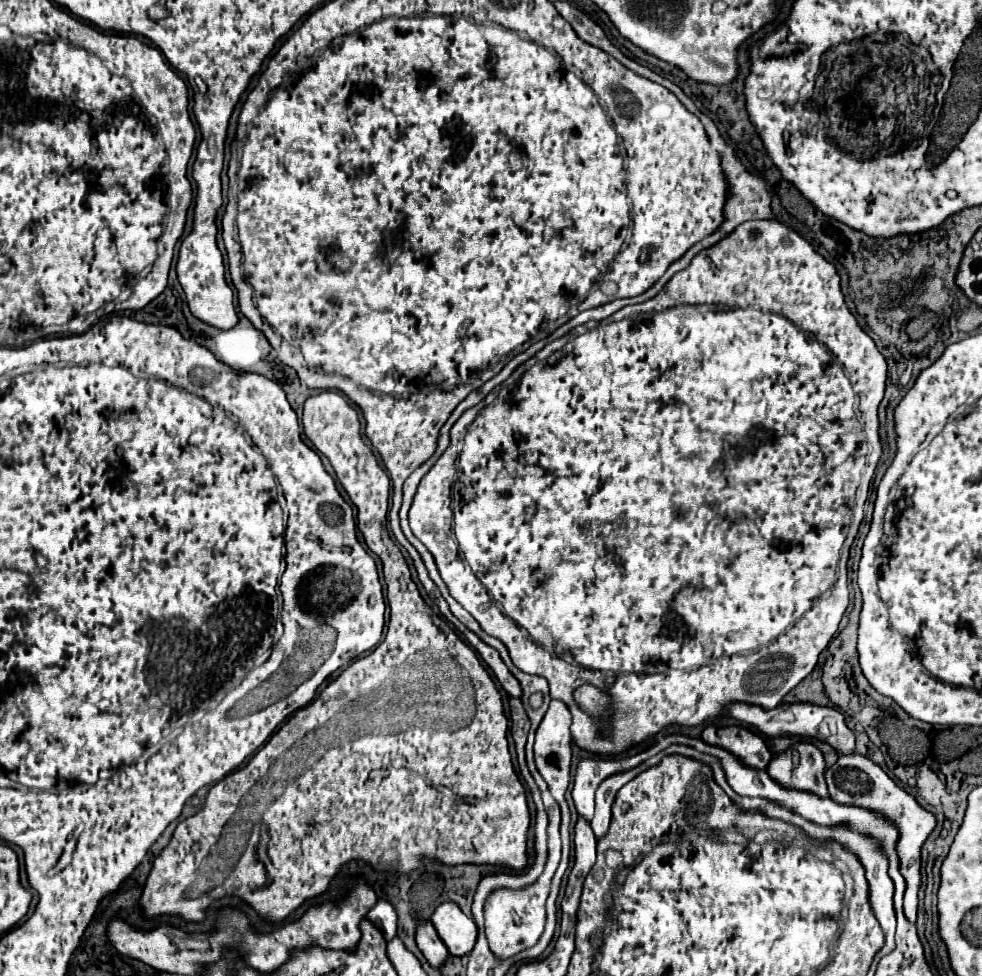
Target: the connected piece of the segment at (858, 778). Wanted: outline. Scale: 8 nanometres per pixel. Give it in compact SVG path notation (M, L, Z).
M860 754L840 756L838 762L826 770L826 784L830 790L830 798L836 804L860 804L860 808L872 808L872 812L882 814L886 820L890 820L898 828L898 842L896 842L896 854L900 860L900 874L906 880L906 892L904 892L904 916L910 922L916 922L916 910L918 910L918 890L920 890L920 848L928 834L934 830L934 816L924 810L906 790L898 788L894 780L870 758Z

